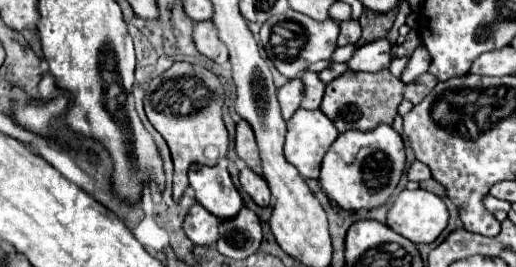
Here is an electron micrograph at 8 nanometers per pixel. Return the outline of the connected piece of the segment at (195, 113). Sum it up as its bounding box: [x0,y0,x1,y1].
[144,63,228,199]

